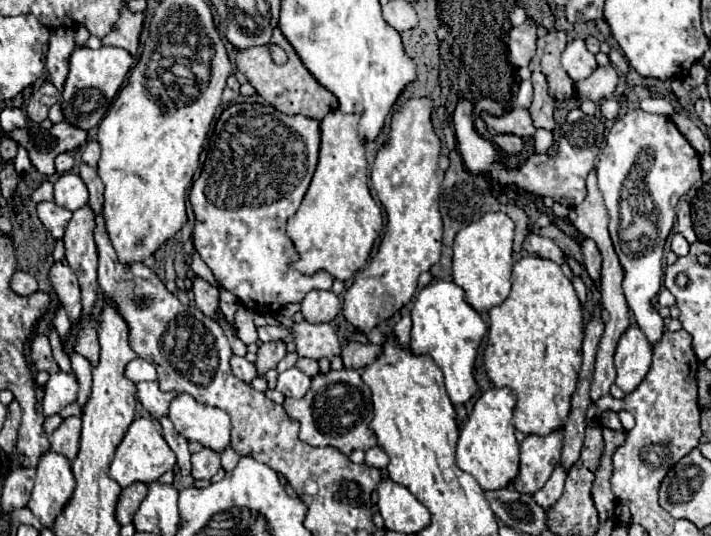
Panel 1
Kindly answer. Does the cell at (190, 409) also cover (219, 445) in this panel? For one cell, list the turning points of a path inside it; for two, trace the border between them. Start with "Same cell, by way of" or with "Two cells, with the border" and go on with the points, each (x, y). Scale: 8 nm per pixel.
Same cell, by way of (217, 431)

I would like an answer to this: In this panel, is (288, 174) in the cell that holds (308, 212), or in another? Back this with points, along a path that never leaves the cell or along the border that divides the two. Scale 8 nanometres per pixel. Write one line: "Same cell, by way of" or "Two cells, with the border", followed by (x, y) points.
Two cells, with the border (320, 130), (317, 168), (307, 193), (303, 197), (301, 206), (286, 224), (287, 235), (293, 240), (300, 255), (300, 259), (292, 264)

